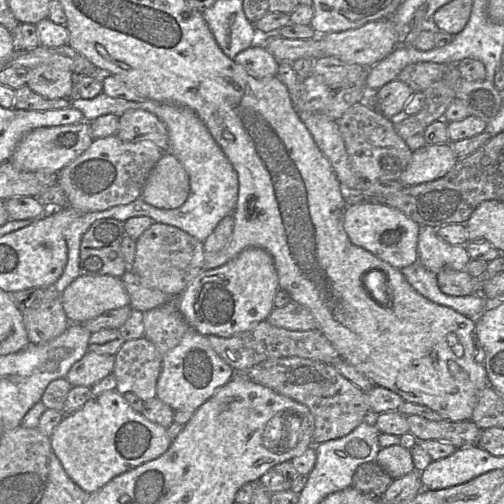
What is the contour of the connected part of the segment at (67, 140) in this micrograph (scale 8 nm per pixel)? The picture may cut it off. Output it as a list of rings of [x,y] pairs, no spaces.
[[[90,122],[39,127],[27,133],[18,144],[10,162],[24,171],[58,173],[70,162],[83,154],[93,143]]]

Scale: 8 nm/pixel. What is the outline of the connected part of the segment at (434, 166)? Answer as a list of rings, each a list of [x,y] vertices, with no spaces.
[[[450,142],[425,145],[413,152],[398,181],[403,186],[410,186],[441,178],[458,160]]]

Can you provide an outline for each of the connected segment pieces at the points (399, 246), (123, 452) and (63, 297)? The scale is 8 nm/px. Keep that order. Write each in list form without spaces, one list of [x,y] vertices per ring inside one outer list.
[[[359,201],[346,206],[344,230],[350,240],[395,268],[402,269],[418,260],[420,225],[397,208],[378,202]]]
[[[116,391],[92,397],[78,411],[64,415],[50,437],[52,452],[66,474],[88,494],[97,492],[113,478],[157,459],[171,443],[166,428],[135,412]]]
[[[80,275],[60,294],[60,300],[70,324],[84,323],[110,310],[130,305],[130,298],[121,278],[110,275]]]

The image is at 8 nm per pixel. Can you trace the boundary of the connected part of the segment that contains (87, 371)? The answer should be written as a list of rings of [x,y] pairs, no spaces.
[[[88,351],[76,362],[65,379],[72,387],[88,387],[104,379],[113,372],[115,356]]]

